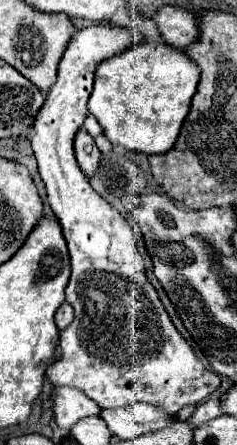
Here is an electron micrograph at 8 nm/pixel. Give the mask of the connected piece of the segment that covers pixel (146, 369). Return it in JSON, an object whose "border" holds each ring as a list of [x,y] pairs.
{"border":[[[91,25],[85,29],[77,29],[65,49],[65,55],[59,61],[57,83],[45,95],[45,103],[33,123],[31,147],[39,163],[39,175],[45,181],[49,205],[59,217],[71,255],[71,279],[65,295],[75,309],[73,323],[59,333],[61,357],[45,369],[45,375],[53,385],[71,385],[85,391],[85,395],[99,403],[101,409],[117,409],[131,403],[151,403],[175,417],[181,407],[189,403],[199,403],[207,399],[213,391],[217,391],[221,379],[219,375],[203,367],[203,363],[195,357],[191,345],[171,323],[153,285],[145,277],[145,269],[137,253],[135,229],[119,215],[117,209],[113,209],[103,197],[93,191],[73,153],[75,131],[83,125],[85,115],[89,113],[87,101],[93,91],[93,75],[97,65],[103,59],[125,51],[129,45],[133,45],[135,39],[137,35],[133,31],[117,29],[111,25]]]}

